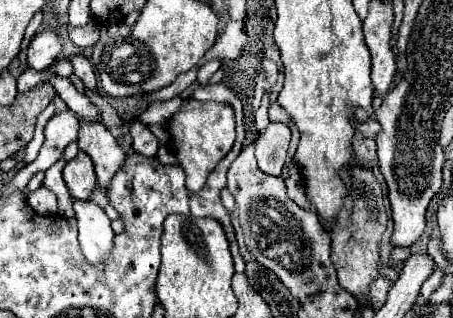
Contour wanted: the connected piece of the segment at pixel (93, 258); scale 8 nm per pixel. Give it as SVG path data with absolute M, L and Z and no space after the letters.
M74 201L78 219L78 241L88 263L98 265L108 259L114 247L114 231L106 213L92 201Z

